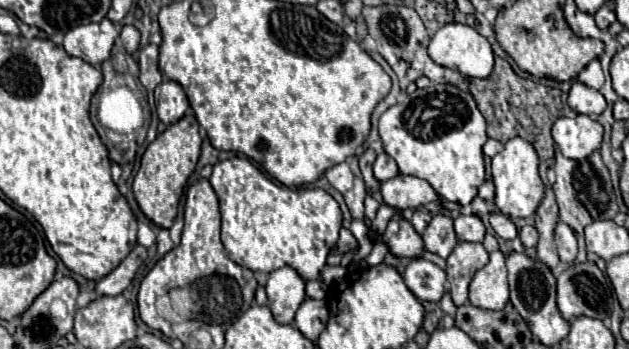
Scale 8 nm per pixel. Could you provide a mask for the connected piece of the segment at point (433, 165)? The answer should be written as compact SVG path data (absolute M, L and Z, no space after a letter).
M432 84L424 90L416 90L414 94L406 94L398 104L390 106L378 122L378 132L384 144L384 152L392 156L402 174L424 178L430 182L434 192L450 202L458 202L468 206L478 194L478 186L484 182L484 154L482 146L488 140L486 136L486 120L476 108L474 96L470 92L460 92L452 84Z

